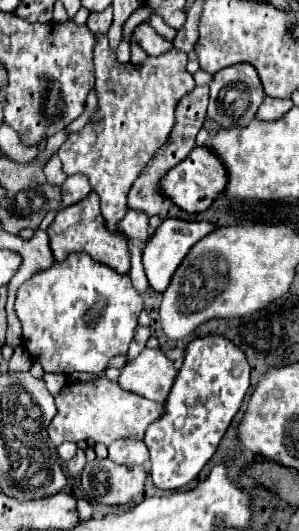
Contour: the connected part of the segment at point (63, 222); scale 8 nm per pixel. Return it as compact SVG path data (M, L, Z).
M89 193L83 201L65 207L57 213L55 221L51 223L51 227L47 229L49 233L49 243L51 243L51 251L55 261L63 261L69 253L75 251L85 251L87 255L91 255L91 259L95 259L101 265L111 267L117 273L127 273L129 271L129 255L127 255L127 237L125 235L115 235L111 231L105 229L101 211L99 211L99 199L95 193Z

